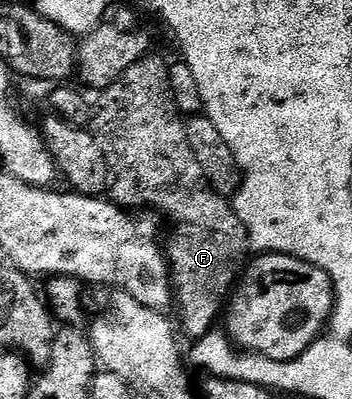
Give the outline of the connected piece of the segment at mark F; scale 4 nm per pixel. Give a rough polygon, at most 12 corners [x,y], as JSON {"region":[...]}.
{"region":[[156,54],[98,95],[108,199],[173,223],[171,292],[194,342],[250,247],[208,184]]}

